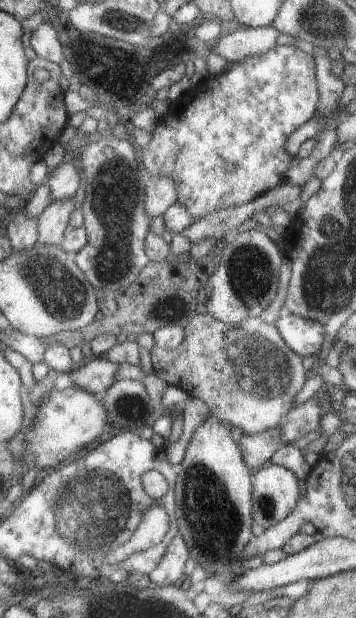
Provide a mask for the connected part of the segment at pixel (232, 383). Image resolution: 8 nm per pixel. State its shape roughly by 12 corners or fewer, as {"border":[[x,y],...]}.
{"border":[[197,314],[154,373],[256,434],[308,383],[260,316]]}

